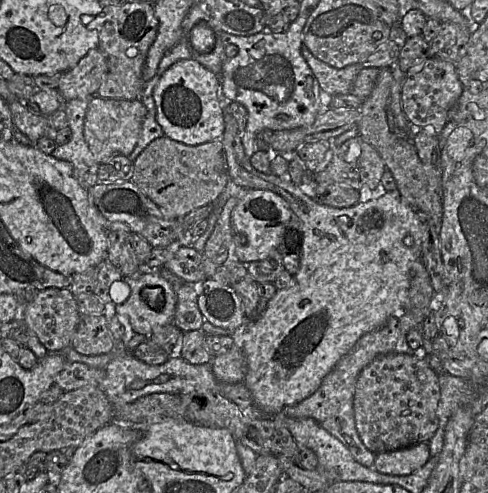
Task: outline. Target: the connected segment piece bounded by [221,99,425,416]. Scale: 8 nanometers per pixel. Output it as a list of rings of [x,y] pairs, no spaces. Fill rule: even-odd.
[[[222,100],[225,130],[221,140],[230,182],[241,189],[269,190],[282,196],[300,221],[304,234],[300,269],[292,277],[292,284],[286,289],[277,290],[268,301],[265,312],[254,318],[238,336],[247,366],[243,383],[250,390],[259,409],[266,415],[273,416],[315,393],[327,374],[363,335],[382,327],[390,316],[398,315],[403,310],[412,265],[422,260],[425,223],[402,198],[398,189],[351,207],[335,208],[319,204],[306,196],[299,185],[288,177],[257,171],[244,153],[244,132],[239,130],[226,100]]]

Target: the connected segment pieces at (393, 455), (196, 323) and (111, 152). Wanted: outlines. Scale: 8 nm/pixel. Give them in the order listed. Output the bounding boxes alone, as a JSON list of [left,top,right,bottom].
[[374,443,429,475],[173,283,204,332],[84,98,147,164]]

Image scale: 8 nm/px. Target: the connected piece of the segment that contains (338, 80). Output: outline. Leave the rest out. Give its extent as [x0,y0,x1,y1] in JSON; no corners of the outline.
[301,44,362,96]

